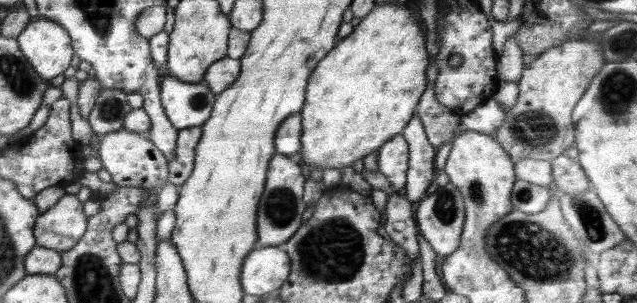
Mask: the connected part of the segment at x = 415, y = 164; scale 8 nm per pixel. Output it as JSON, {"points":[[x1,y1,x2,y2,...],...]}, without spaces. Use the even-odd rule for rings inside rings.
{"points":[[418,116,407,123,402,135,409,147,408,183,405,187,405,196,416,207,426,197,426,189,430,187,437,172,434,166,437,150,427,140,423,123]]}

